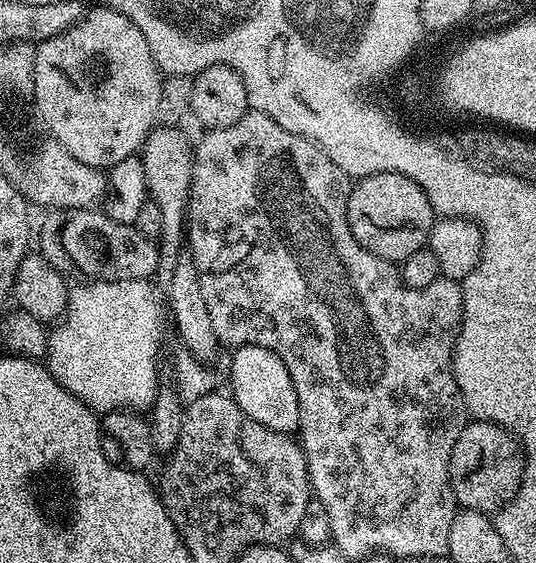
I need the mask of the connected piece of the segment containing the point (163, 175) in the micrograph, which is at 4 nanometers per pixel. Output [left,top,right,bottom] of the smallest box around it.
[141,126,195,285]

